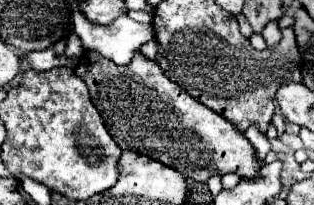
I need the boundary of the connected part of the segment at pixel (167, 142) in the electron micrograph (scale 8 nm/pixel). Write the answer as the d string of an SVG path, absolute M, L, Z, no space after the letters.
M86 52L82 60L86 62L78 62L74 72L88 84L94 106L122 150L146 154L196 182L206 182L210 176L228 172L236 172L240 178L258 176L264 164L256 158L256 150L248 138L242 132L236 132L224 116L190 98L142 52L136 52L126 66L112 64L112 60L104 60L98 52Z

